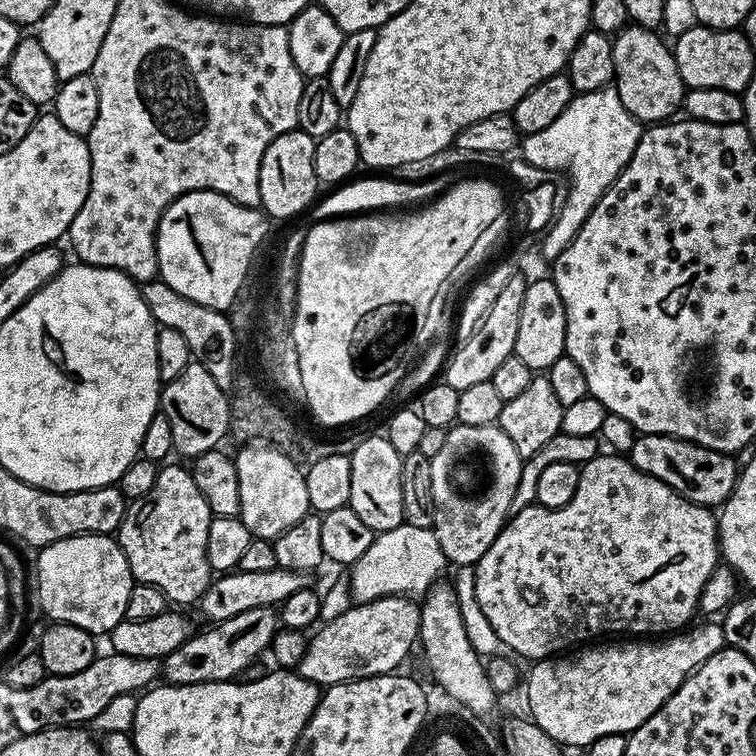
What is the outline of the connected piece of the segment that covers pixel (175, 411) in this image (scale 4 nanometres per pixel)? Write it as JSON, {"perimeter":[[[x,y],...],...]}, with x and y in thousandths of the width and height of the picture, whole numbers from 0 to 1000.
{"perimeter":[[[251,479],[235,500],[221,504],[212,521],[210,544],[225,558],[225,574],[230,578],[229,594],[234,599],[258,606],[287,591],[295,577],[300,578],[307,560],[304,524],[291,515],[292,504],[263,479]]]}

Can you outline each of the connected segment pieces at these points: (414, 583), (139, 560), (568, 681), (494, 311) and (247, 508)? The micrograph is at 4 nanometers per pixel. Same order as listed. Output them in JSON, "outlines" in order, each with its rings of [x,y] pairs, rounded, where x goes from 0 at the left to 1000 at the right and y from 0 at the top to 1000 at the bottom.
{"outlines":[[[[529,693],[521,701],[499,708],[497,716],[464,747],[463,776],[471,796],[499,794],[507,788],[554,790],[583,766],[590,742],[587,729],[571,698]]],[[[218,612],[208,623],[204,648],[198,648],[198,653],[193,653],[189,661],[176,671],[180,672],[176,677],[173,673],[165,681],[156,700],[156,718],[167,733],[167,743],[179,771],[209,775],[209,780],[214,780],[229,800],[258,800],[283,762],[272,738],[272,706],[278,706],[282,681],[278,669],[272,669],[272,659],[267,659],[267,652],[257,639],[253,623],[245,615],[242,619],[238,614],[228,612]]],[[[931,824],[937,825],[926,825],[922,831],[910,828],[877,844],[825,844],[821,852],[799,852],[795,857],[772,854],[755,865],[737,865],[708,874],[696,890],[698,937],[704,940],[700,942],[701,950],[722,966],[722,971],[728,971],[737,984],[758,984],[767,992],[776,991],[778,985],[798,974],[833,971],[870,940],[886,918],[892,918],[892,913],[897,913],[897,907],[902,907],[902,902],[907,902],[907,897],[913,897],[913,892],[918,892],[934,870],[939,870],[939,865],[950,865],[950,860],[960,856],[956,824]]],[[[684,362],[664,378],[659,394],[653,394],[653,405],[643,410],[635,429],[622,442],[622,447],[607,451],[602,458],[603,467],[593,476],[587,487],[586,507],[601,511],[601,516],[610,519],[631,505],[643,505],[651,501],[659,483],[669,479],[669,474],[679,471],[685,452],[685,426],[690,422],[690,394],[696,394],[700,372],[692,370],[692,364]]],[[[323,590],[317,599],[311,599],[312,620],[315,622],[315,653],[317,655],[317,689],[333,702],[341,714],[364,716],[384,696],[393,693],[399,684],[409,681],[407,655],[402,624],[381,604],[380,597],[365,590]]]]}

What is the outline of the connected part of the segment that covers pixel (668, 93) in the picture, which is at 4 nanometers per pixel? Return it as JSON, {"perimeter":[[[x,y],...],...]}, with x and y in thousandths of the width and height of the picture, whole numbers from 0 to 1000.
{"perimeter":[[[827,34],[813,44],[810,65],[812,66],[812,120],[828,140],[828,146],[840,159],[861,167],[882,160],[896,152],[903,139],[907,120],[902,98],[897,98],[894,70],[861,37]]]}

